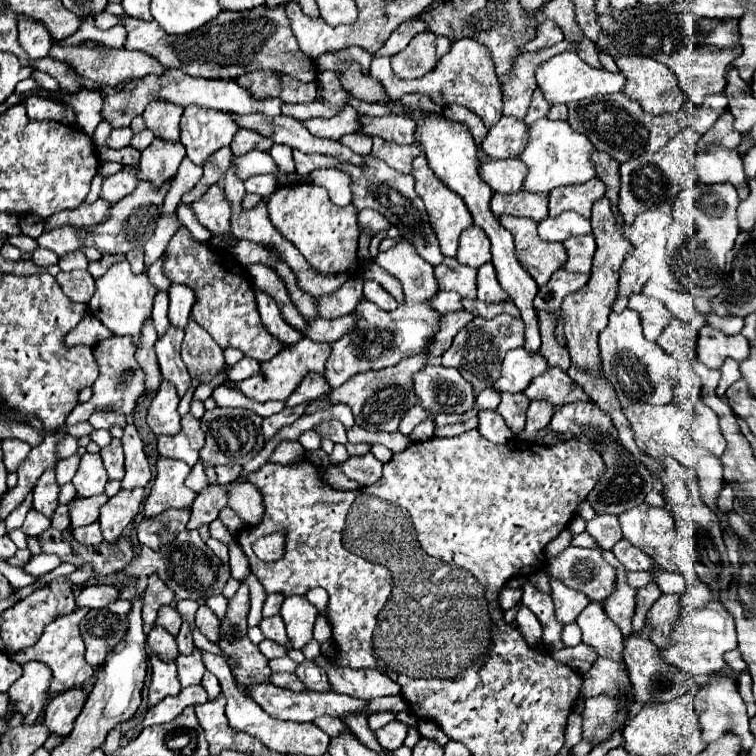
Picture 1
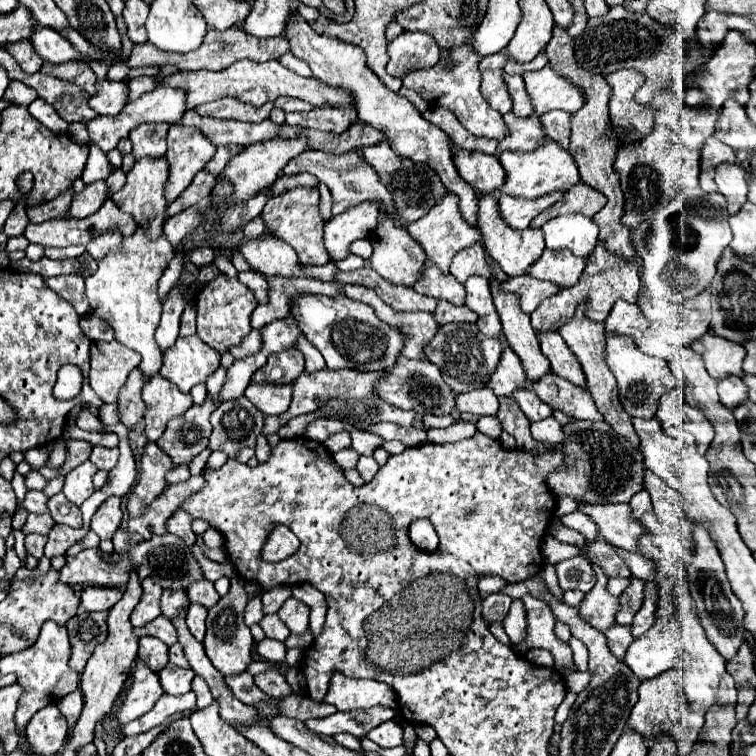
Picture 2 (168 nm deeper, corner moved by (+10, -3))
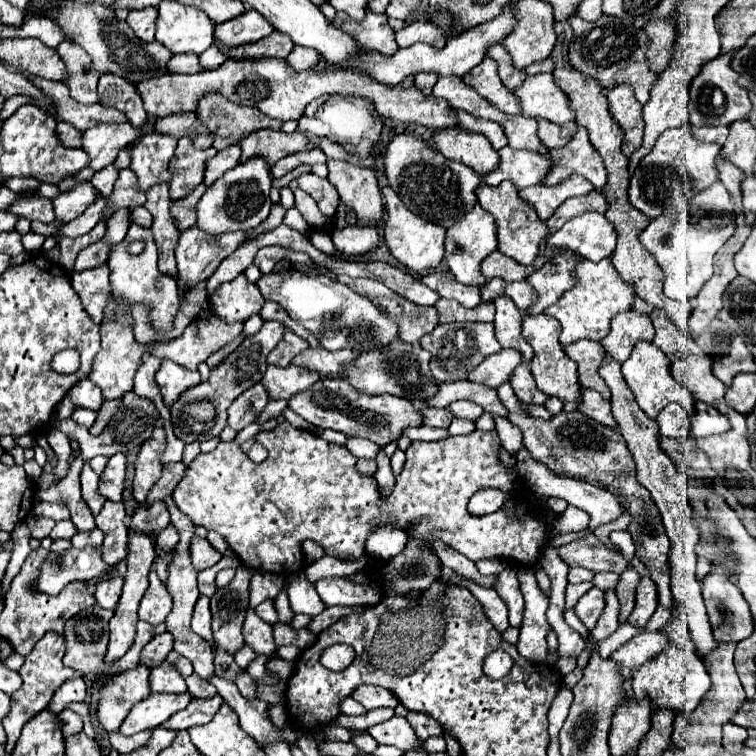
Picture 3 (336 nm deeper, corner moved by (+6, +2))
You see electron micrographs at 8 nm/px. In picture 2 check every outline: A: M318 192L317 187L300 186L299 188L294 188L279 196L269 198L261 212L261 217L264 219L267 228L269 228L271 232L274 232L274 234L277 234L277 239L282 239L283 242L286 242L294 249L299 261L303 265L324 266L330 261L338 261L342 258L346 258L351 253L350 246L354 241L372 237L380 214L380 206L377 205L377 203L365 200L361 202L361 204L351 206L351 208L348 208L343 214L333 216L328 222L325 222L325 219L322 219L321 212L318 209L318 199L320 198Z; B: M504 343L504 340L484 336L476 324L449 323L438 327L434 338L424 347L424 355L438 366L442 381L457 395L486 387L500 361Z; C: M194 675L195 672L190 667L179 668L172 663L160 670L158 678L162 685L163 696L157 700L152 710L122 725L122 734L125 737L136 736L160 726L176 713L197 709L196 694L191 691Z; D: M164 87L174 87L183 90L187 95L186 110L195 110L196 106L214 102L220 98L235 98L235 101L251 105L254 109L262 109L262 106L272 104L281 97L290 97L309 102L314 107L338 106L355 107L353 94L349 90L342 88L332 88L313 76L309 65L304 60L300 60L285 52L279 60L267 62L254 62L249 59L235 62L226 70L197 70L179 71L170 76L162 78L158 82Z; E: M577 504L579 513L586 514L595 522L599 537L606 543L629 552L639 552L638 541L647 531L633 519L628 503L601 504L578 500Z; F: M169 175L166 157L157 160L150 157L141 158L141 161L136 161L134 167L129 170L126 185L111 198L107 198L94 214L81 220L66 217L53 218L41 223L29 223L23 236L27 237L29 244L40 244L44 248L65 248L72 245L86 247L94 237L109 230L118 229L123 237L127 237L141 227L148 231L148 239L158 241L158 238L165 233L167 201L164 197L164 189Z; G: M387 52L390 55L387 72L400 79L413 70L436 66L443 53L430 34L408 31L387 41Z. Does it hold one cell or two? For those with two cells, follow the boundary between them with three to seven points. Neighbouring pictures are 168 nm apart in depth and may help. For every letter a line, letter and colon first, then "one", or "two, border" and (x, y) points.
A: two, border (325, 222), (322, 239), (331, 260)
B: one
C: two, border (191, 691), (176, 695), (163, 693)
D: two, border (278, 61), (298, 74), (312, 76)
E: one
F: two, border (112, 198), (112, 201), (126, 212), (138, 226)
G: one

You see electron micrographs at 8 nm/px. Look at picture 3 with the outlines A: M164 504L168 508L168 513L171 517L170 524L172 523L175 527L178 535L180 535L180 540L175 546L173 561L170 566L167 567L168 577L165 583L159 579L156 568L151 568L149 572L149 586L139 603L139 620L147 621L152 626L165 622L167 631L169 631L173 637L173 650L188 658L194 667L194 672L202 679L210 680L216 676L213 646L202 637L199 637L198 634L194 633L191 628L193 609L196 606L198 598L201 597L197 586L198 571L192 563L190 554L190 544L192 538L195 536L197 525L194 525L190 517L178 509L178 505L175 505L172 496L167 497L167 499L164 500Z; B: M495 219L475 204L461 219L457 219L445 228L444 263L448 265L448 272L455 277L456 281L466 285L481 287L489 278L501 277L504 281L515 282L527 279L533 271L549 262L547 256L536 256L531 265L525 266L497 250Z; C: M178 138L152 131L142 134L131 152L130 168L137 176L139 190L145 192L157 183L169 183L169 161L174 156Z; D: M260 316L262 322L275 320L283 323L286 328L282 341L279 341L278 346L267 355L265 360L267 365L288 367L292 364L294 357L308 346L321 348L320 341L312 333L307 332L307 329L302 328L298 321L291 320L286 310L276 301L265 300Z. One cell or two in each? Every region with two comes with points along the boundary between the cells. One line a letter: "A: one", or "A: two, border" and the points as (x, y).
A: two, border (165, 583), (164, 586), (172, 600), (171, 609), (165, 617), (165, 621)
B: two, border (496, 250), (494, 249), (480, 262), (480, 272), (487, 279)
C: one
D: two, border (286, 329), (291, 329), (309, 345)

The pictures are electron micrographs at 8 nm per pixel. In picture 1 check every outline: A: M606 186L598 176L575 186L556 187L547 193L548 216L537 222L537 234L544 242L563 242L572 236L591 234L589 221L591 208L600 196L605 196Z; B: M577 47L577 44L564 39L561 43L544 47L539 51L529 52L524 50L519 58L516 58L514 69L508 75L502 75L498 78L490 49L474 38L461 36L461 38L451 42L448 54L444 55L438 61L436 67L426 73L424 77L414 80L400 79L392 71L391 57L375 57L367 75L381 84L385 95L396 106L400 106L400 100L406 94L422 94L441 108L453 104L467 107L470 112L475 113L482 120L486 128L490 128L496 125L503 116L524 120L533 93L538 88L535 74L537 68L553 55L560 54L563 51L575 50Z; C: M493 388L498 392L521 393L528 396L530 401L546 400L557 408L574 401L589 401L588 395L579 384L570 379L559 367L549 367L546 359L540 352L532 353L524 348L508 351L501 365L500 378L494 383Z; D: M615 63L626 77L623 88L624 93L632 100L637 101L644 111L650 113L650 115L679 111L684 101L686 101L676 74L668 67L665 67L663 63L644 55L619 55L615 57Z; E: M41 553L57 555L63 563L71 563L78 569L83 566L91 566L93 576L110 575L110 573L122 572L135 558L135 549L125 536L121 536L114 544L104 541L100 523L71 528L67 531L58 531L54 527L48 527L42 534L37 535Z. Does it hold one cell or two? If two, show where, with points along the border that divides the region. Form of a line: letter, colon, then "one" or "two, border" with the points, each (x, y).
A: two, border (548, 216), (555, 216), (565, 210), (571, 210), (578, 212), (588, 219)
B: two, border (499, 78), (498, 82), (502, 96), (501, 112), (503, 115)
C: two, border (549, 368), (536, 376), (523, 389), (523, 392)
D: one
E: two, border (70, 529), (72, 536), (84, 544), (93, 545), (103, 541)

